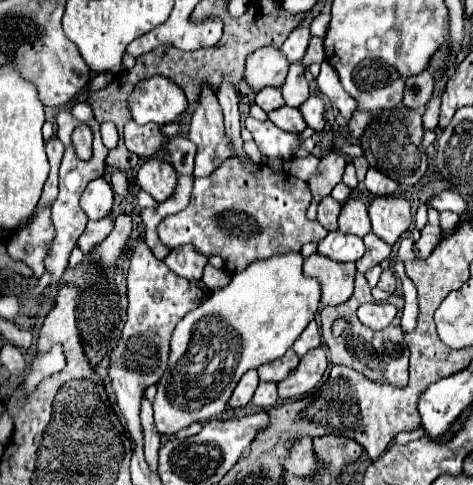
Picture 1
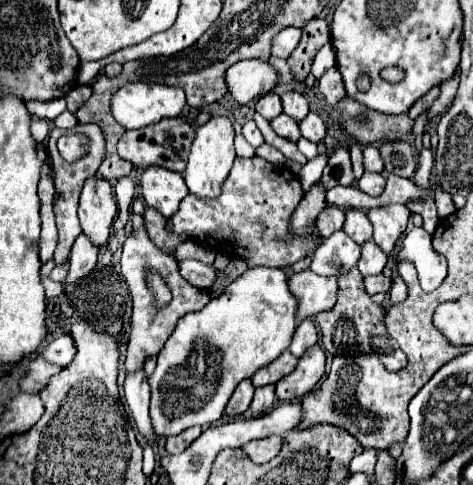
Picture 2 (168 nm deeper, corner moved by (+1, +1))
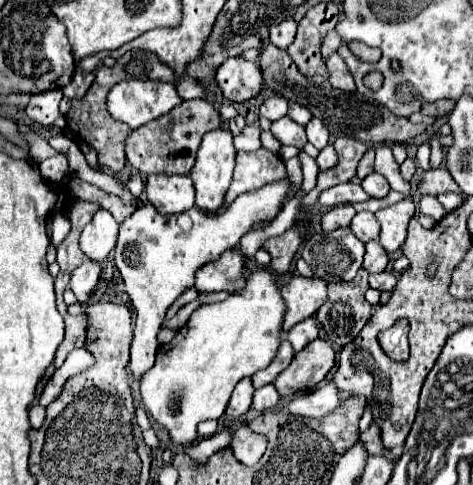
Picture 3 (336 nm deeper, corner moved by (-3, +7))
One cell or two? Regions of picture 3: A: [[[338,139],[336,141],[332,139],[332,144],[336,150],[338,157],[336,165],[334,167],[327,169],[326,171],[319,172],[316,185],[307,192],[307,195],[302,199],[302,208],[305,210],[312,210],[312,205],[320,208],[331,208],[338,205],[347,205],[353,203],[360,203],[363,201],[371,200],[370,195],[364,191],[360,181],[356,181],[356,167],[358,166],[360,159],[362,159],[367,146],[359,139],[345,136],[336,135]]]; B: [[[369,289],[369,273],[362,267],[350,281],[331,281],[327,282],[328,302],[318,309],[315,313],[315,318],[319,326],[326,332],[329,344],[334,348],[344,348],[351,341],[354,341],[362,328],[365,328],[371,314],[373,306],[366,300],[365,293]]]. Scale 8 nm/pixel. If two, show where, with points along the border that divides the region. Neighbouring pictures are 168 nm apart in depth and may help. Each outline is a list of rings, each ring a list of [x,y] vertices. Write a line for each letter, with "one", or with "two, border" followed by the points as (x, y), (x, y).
A: two, border (355, 181), (347, 180), (326, 188), (318, 196), (318, 206)
B: one

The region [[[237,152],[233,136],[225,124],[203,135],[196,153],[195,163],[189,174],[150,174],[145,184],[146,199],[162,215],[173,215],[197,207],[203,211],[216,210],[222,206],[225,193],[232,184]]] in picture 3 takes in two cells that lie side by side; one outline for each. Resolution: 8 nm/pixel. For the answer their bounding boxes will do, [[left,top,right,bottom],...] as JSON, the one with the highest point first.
[[189,124,236,211],[145,174,195,215]]

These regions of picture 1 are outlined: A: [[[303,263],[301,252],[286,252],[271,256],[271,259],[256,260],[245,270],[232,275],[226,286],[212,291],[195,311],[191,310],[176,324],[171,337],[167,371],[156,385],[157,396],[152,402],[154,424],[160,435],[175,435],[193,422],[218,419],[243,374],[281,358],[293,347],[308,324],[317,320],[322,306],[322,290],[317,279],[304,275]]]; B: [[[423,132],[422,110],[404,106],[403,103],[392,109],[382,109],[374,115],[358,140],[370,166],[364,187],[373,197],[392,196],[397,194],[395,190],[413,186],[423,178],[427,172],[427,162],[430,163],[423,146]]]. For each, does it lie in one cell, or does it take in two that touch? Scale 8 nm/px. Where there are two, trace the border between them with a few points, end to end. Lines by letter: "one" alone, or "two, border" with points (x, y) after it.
A: one
B: two, border (370, 168), (374, 167), (388, 175), (401, 186)

